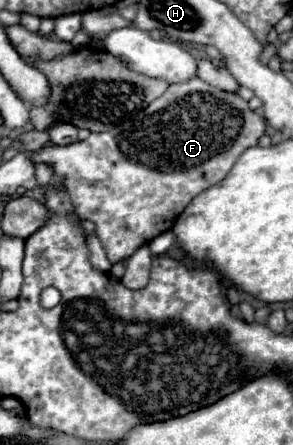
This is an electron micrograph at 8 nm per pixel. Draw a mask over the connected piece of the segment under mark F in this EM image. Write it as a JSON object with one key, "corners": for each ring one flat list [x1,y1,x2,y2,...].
{"corners":[[190,78,180,84,170,84,168,90,154,100,150,112,146,112,146,122,136,122,130,128,114,128,110,132,94,132,84,142,38,150,38,162,50,164,64,180,64,188,74,202,76,214,82,220,92,220,96,224,96,234,108,260,114,264,126,260,140,246,170,230,190,200,218,184,230,172,238,156,246,148,258,144,264,130,264,118,252,112,248,102,238,94,218,90,200,78]]}

